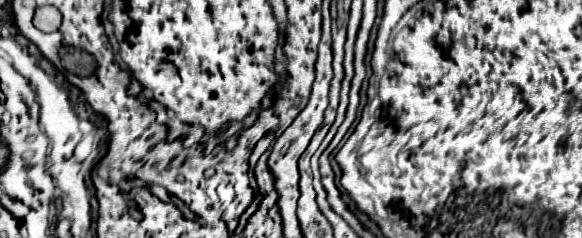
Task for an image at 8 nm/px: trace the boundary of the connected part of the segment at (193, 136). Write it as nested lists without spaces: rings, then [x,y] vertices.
[[[199,124],[192,126],[186,133],[183,135],[183,145],[185,147],[190,147],[198,142],[203,141],[206,137],[206,133],[203,127]]]

